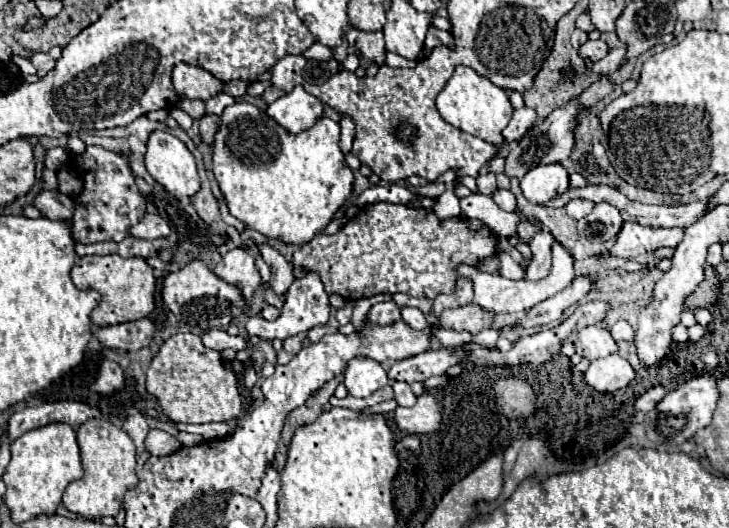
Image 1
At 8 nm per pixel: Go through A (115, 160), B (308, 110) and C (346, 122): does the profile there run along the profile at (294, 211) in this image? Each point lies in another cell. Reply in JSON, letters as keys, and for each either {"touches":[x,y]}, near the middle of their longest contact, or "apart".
{"A":"apart","B":{"touches":[286,128]},"C":{"touches":[339,139]}}

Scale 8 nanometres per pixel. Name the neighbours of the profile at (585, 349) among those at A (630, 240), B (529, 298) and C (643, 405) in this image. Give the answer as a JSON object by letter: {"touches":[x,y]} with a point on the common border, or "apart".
{"A":"apart","B":"apart","C":"apart"}

